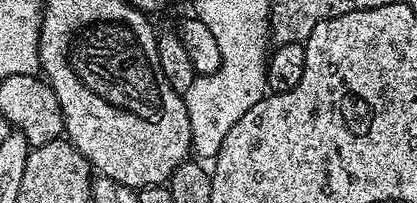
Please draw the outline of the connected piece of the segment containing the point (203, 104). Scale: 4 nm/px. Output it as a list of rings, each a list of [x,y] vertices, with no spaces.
[[[217,71],[212,73],[214,79],[208,79],[205,75],[198,75],[202,83],[195,79],[192,81],[192,89],[188,89],[184,96],[188,121],[192,125],[192,151],[199,160],[213,161],[220,153],[220,145],[224,145],[224,137],[228,137],[228,129],[260,101],[258,95],[254,95],[254,87],[250,87],[250,79],[238,79],[234,71]]]

